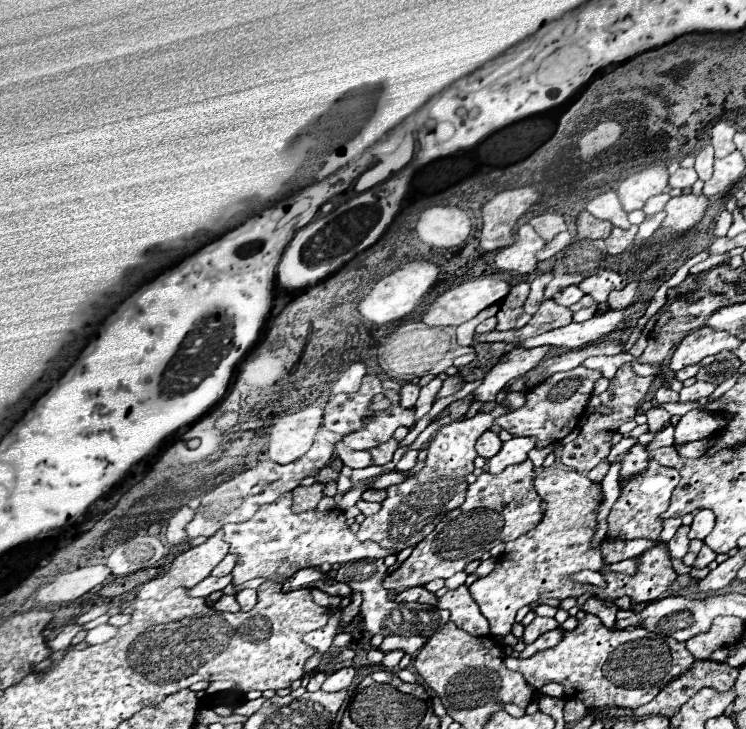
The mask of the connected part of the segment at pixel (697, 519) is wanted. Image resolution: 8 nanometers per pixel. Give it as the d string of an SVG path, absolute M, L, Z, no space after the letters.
M698 510L694 514L694 522L690 526L690 538L704 540L712 528L714 528L714 514L710 510Z

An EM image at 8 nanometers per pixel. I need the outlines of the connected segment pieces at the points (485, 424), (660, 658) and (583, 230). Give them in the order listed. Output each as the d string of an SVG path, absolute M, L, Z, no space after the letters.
M496 404L490 414L478 412L474 418L462 418L450 422L448 426L442 426L440 432L428 444L426 466L406 482L390 486L388 498L382 502L382 510L372 516L366 516L356 536L362 542L374 540L384 548L396 550L404 550L412 544L418 544L424 536L428 536L446 512L458 508L464 502L468 486L466 476L474 470L474 458L478 456L474 444L494 424L494 418L504 412L508 410Z
M586 614L576 630L566 632L554 648L536 652L530 658L508 656L504 662L510 670L518 670L536 690L554 680L564 686L568 698L580 698L588 708L638 708L654 700L660 688L684 674L696 658L682 642L670 636L660 636L646 628L610 632L598 622L598 616Z
M580 212L578 220L576 220L576 226L578 226L578 238L590 238L590 240L606 240L612 232L612 224L610 222L604 222L604 220L598 220L594 218L590 212Z

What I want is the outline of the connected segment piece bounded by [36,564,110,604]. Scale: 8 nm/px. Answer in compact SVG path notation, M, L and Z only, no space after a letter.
M84 566L72 572L60 574L54 582L42 586L36 592L36 600L40 604L62 604L72 602L80 596L84 596L94 586L102 584L110 576L108 566Z

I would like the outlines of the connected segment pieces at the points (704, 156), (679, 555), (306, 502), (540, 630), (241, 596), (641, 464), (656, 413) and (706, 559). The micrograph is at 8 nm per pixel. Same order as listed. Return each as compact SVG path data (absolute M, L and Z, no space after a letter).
M710 146L702 148L700 154L696 156L696 164L694 164L694 170L698 172L698 178L702 182L710 180L710 176L712 176L712 162L714 162L714 150Z
M680 526L678 532L674 534L674 538L668 542L670 556L676 558L676 560L682 560L682 558L688 554L688 544L690 544L690 538L688 538L688 526Z
M316 482L312 486L298 486L292 490L292 496L294 496L294 504L292 504L292 510L294 512L306 512L306 510L314 510L316 504L320 502L322 498L322 490L324 490L324 484Z
M534 618L526 628L524 628L524 642L530 644L534 642L540 634L544 634L546 630L554 630L558 626L558 622L554 618Z
M244 588L242 592L236 594L236 600L238 600L242 612L248 612L248 610L254 608L254 604L256 604L256 590L252 590L252 588Z
M634 444L630 448L630 452L624 456L622 460L622 472L620 472L620 480L628 480L628 476L634 476L638 472L644 472L648 464L648 450L642 444Z
M654 402L654 406L646 412L646 416L648 416L648 428L650 428L652 434L658 434L658 432L670 422L670 414L668 414L664 408L658 408L656 402Z
M702 546L702 550L700 550L700 554L698 554L698 558L696 558L696 562L694 562L694 568L706 568L712 560L716 560L716 554L708 548L708 546Z

